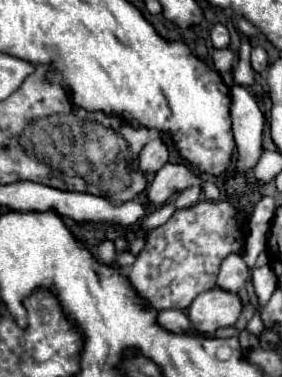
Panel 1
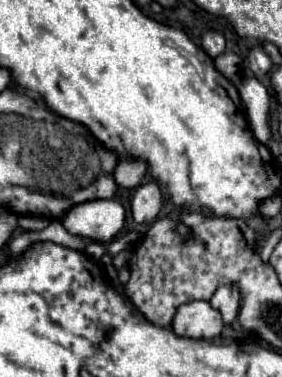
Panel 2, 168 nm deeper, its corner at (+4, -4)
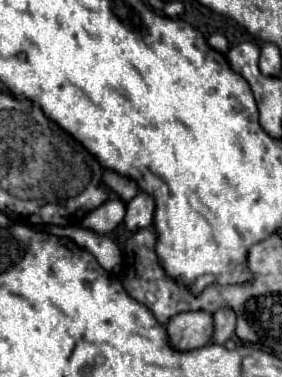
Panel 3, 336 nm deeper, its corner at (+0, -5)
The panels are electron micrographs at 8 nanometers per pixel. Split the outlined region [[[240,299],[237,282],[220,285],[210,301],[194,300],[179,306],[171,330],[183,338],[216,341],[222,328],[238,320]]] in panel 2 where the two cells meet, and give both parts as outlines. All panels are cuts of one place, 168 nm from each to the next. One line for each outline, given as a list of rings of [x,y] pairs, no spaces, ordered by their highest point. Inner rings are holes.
[[[237,282],[220,285],[210,299],[210,305],[222,314],[226,327],[230,327],[230,322],[238,320],[240,306],[240,290]]]
[[[194,300],[179,306],[171,324],[171,330],[178,336],[210,341],[218,340],[216,336],[222,328],[227,328],[222,314],[206,300]]]

